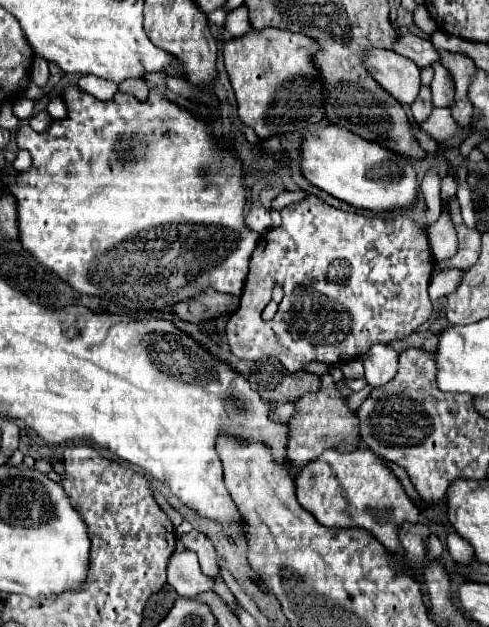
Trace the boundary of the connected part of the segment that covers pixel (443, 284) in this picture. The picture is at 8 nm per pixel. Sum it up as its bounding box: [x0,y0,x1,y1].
[428,270,460,302]

